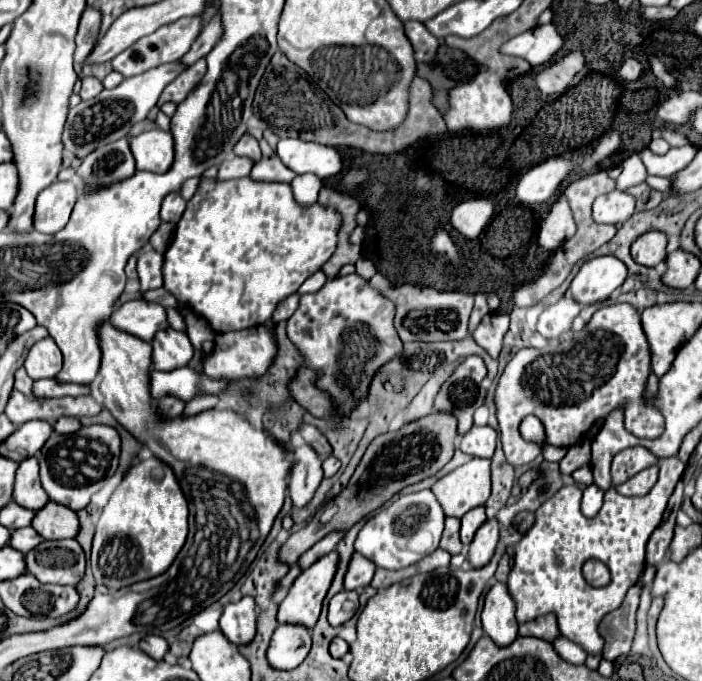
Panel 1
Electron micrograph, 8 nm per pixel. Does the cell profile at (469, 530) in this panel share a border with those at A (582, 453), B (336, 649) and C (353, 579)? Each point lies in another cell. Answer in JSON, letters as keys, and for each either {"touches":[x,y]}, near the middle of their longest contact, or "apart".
{"A":"apart","B":"apart","C":"apart"}

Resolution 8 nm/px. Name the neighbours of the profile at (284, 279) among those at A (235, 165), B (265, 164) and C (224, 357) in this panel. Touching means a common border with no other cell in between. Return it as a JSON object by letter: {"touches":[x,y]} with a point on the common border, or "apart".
{"A":{"touches":[232,178]},"B":{"touches":[269,180]},"C":{"touches":[240,329]}}

